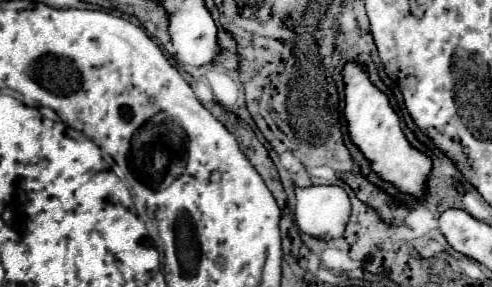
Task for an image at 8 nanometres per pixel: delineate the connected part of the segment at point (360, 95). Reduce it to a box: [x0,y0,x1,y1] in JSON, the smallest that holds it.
[344,62,432,196]

